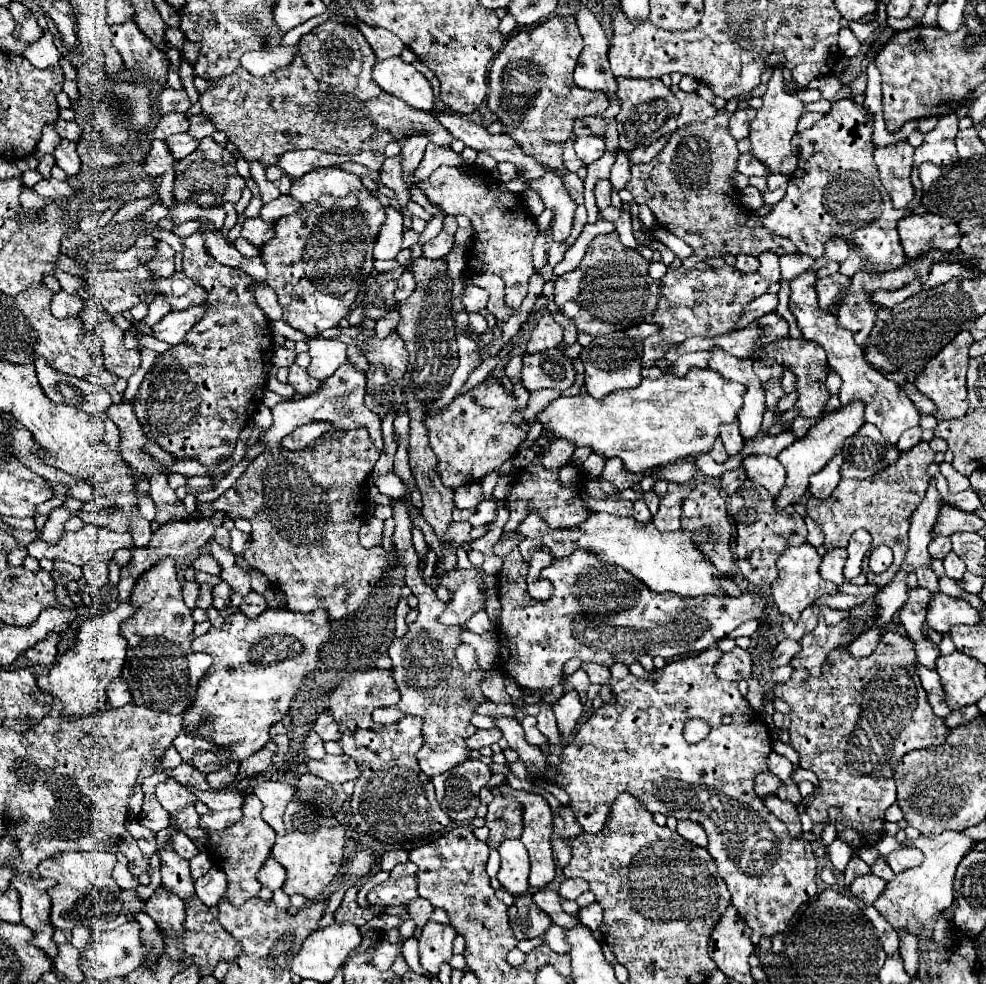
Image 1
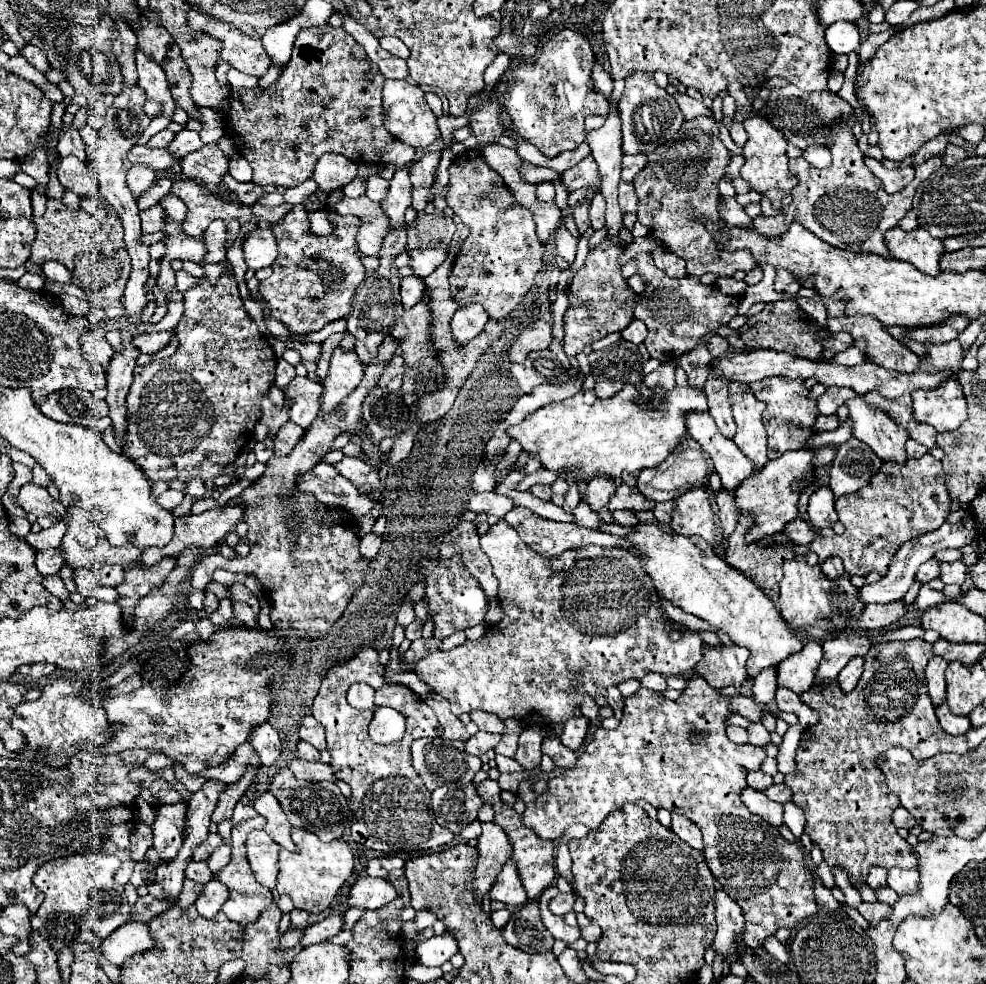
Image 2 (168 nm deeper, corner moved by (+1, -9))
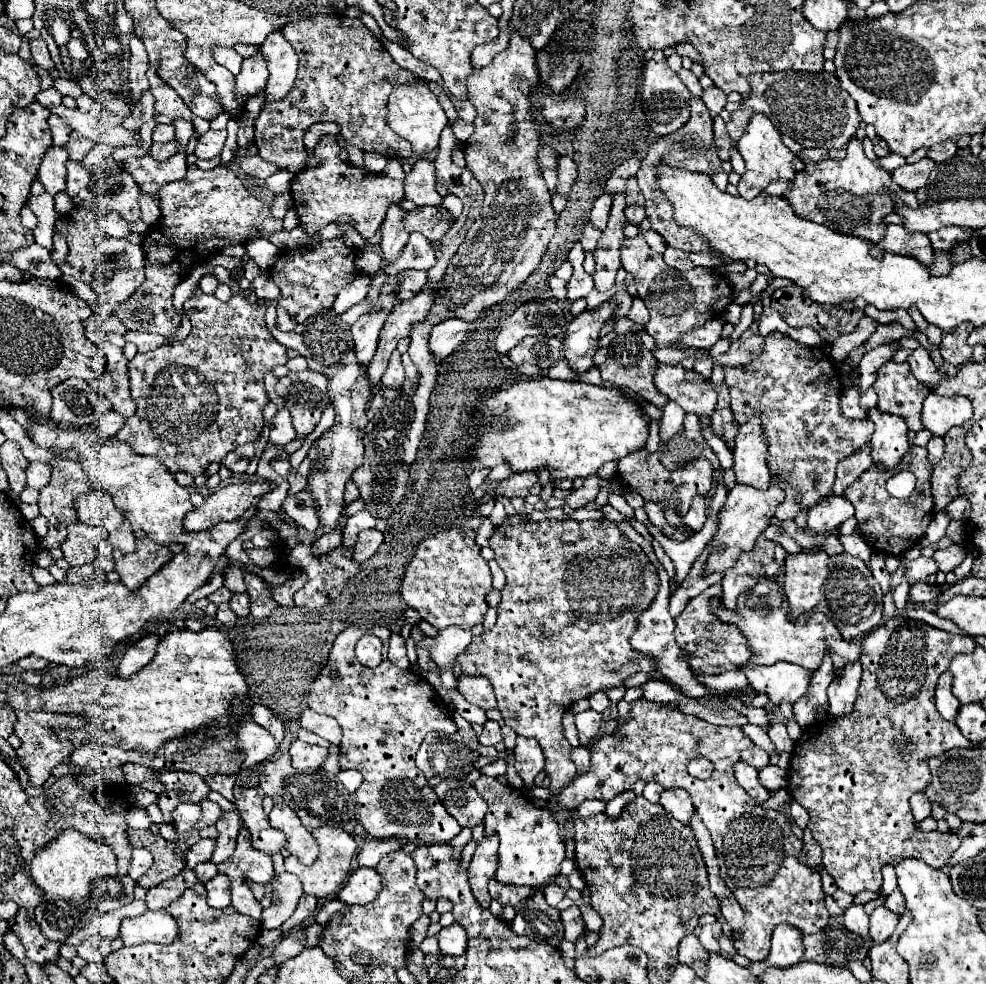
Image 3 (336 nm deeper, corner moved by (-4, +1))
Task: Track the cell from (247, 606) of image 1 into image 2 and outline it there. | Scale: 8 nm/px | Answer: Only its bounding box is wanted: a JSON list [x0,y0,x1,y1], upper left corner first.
[232,603,256,629]

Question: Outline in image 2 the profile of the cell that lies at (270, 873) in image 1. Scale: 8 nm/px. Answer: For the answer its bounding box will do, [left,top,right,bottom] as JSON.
[246,829,280,889]

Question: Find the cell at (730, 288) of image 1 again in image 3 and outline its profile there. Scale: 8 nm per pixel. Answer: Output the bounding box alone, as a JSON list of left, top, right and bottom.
[621,235,733,349]

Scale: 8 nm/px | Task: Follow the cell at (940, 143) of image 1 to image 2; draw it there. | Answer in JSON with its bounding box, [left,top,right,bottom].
[753,123,942,257]

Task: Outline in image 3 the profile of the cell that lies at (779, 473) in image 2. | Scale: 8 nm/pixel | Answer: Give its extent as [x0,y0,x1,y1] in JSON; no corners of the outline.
[705,477,783,573]

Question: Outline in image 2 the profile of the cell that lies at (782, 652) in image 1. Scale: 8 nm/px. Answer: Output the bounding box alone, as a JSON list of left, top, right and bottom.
[752,667,776,703]

